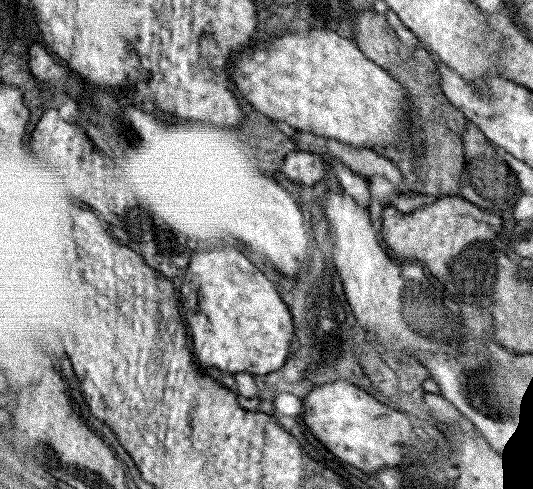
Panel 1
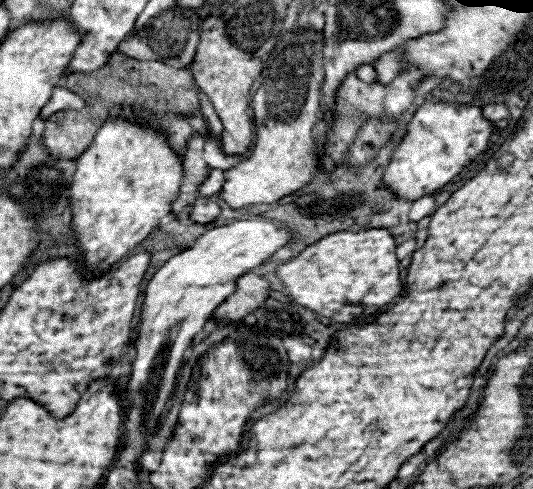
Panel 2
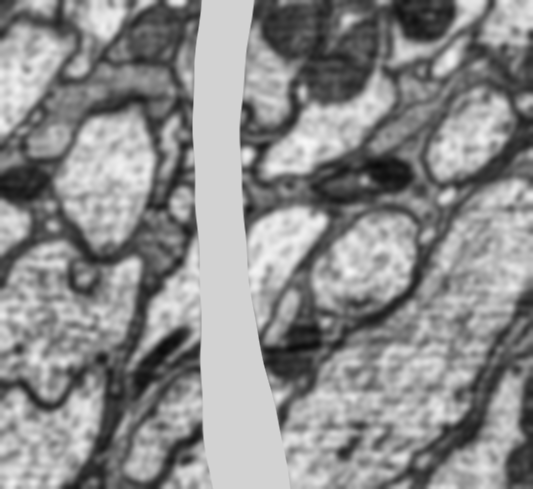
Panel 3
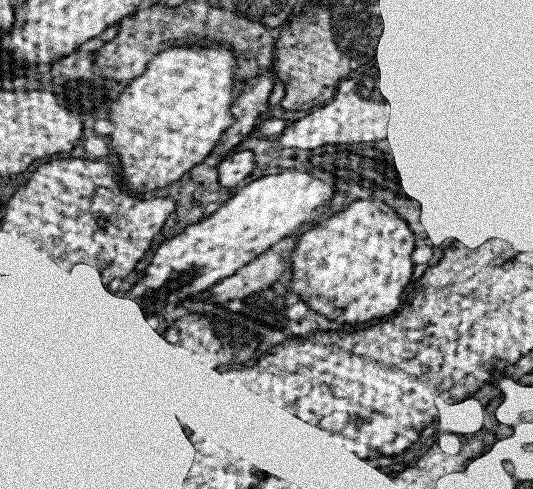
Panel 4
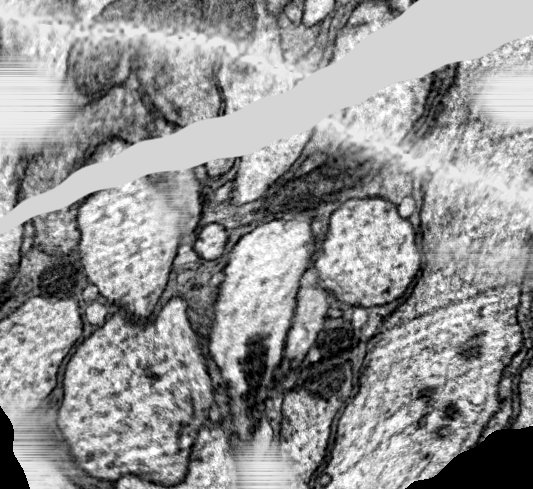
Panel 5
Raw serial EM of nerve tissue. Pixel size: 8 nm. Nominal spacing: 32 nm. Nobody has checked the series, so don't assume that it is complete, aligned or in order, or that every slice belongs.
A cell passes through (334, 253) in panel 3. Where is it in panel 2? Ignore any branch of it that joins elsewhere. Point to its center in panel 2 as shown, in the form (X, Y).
(345, 277)

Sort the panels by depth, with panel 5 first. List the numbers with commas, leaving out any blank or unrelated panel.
5, 4, 3, 1, 2

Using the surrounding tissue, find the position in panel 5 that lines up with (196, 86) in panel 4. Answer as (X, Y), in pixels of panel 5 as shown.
(127, 213)

